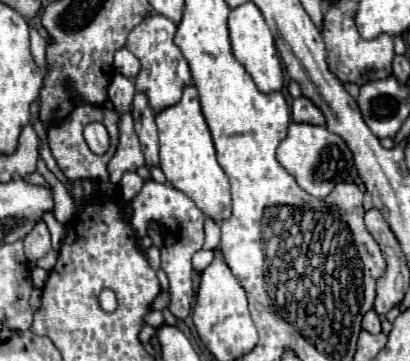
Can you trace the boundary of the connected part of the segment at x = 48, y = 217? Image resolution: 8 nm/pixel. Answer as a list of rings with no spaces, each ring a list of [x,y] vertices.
[[[44,213],[42,221],[48,225],[48,229],[50,229],[50,235],[52,235],[52,247],[58,251],[58,249],[60,249],[60,243],[62,243],[62,239],[64,239],[66,227],[64,227],[62,223],[58,223],[58,221],[54,219],[54,215],[52,215],[52,213]]]

